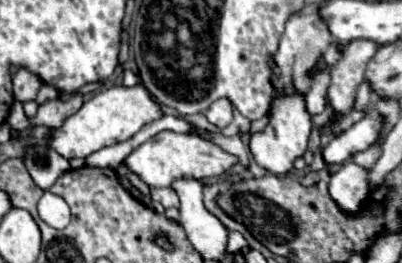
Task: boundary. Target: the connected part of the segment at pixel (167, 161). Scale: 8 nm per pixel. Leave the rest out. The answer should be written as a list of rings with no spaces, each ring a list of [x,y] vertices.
[[[162,131],[140,145],[128,159],[126,165],[150,187],[170,187],[174,179],[210,179],[224,175],[230,167],[238,163],[238,157],[222,151],[212,141],[206,141],[198,135],[182,135],[174,131]]]

